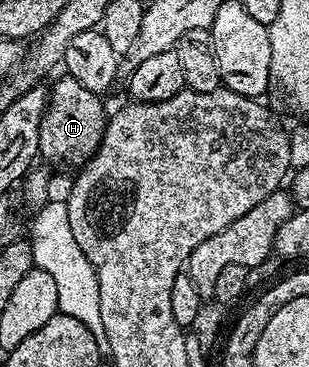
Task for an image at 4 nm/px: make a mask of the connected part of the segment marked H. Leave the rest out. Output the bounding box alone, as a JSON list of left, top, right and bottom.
[40,76,108,168]

